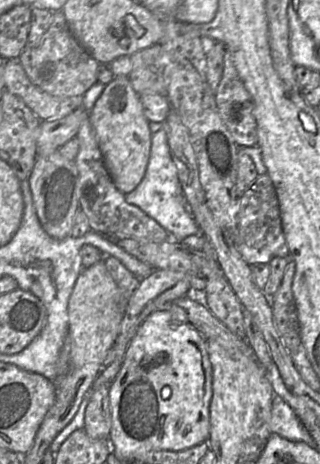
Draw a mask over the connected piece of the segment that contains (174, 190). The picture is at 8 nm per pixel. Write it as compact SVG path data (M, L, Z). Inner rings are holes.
M162 127L152 134L151 138L150 157L144 177L133 191L125 194L125 199L129 204L141 209L168 232L167 242L182 242L190 235L200 234L201 230L191 214L190 205L185 200L165 128Z

